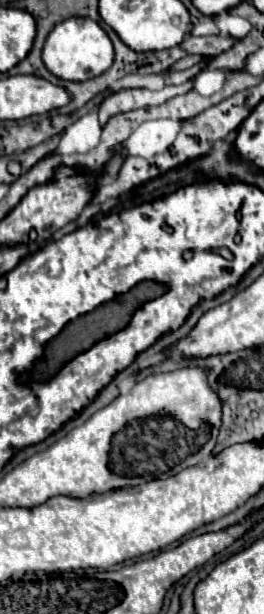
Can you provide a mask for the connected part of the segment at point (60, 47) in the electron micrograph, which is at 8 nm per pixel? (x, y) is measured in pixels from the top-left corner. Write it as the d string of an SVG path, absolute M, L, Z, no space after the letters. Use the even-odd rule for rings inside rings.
M88 16L66 18L60 24L56 24L54 30L48 34L48 38L44 42L42 58L54 76L58 76L62 80L84 82L84 80L90 80L90 78L104 74L112 66L114 46L110 42L108 34L92 18L88 18Z

